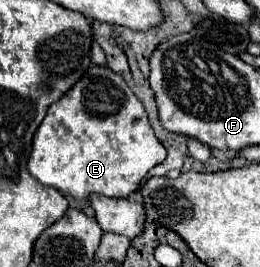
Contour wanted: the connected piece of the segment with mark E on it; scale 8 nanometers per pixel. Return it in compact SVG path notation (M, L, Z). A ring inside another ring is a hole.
M91 66L85 76L47 110L45 120L33 136L33 146L27 162L27 170L41 184L57 188L59 192L71 194L73 198L87 200L91 194L127 198L131 192L141 188L147 172L165 160L167 150L155 138L147 112L139 98L129 90L125 80L105 66Z

